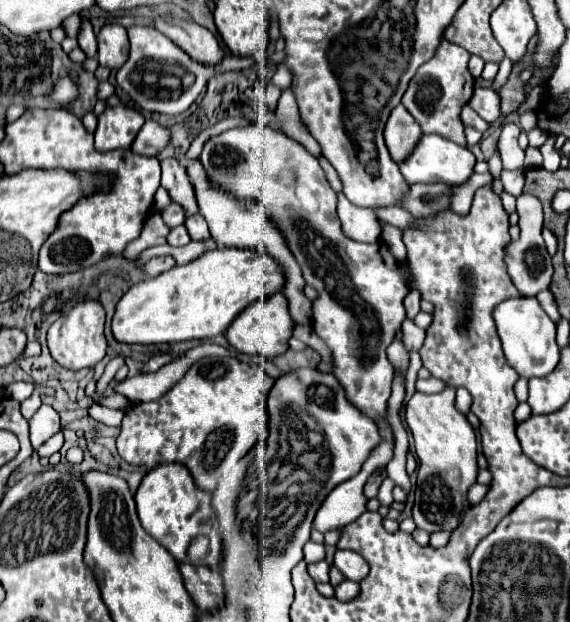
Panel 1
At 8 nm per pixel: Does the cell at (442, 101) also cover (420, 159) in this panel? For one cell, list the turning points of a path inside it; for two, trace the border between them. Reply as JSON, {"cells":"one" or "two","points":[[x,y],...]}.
{"cells":"two","points":[[424,135],[442,136],[443,138],[447,138],[447,140],[451,140],[451,142],[455,142],[455,144],[458,144],[459,146],[468,147]]}

